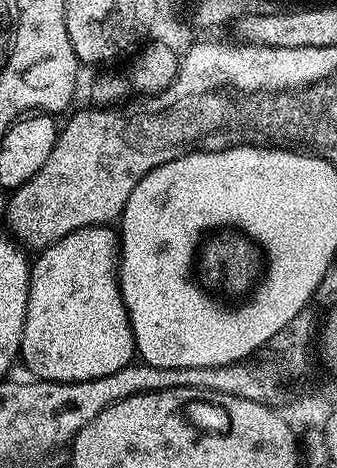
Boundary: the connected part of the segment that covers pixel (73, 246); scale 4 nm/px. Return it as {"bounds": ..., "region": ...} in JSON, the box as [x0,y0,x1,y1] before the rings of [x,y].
{"bounds":[22,223,136,381],"region":[[[95,223],[68,233],[61,239],[49,245],[39,254],[37,261],[30,265],[30,280],[28,283],[28,310],[24,316],[24,340],[22,342],[22,357],[32,361],[32,369],[41,381],[85,381],[98,379],[102,375],[114,375],[122,367],[133,364],[136,353],[136,339],[132,335],[132,322],[128,316],[128,307],[125,304],[121,288],[121,278],[118,276],[118,233],[104,223]]]}

